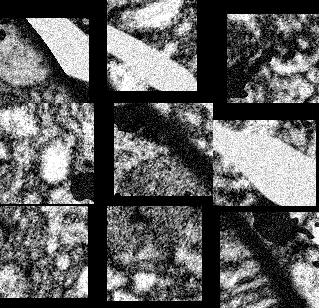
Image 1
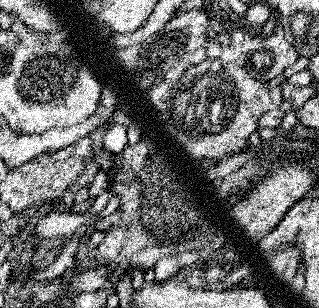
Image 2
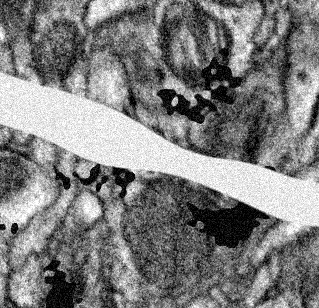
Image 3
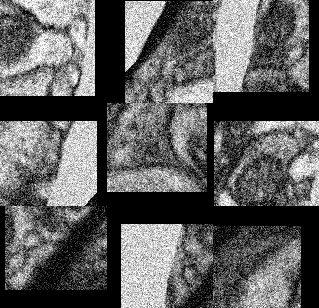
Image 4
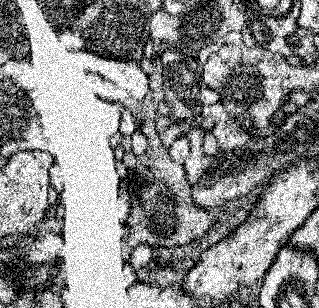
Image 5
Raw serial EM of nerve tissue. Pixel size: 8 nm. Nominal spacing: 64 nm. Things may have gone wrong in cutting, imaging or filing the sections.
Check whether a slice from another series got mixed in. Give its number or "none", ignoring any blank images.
none

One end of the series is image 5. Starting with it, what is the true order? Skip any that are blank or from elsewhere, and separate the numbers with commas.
5, 4, 2, 3, 1

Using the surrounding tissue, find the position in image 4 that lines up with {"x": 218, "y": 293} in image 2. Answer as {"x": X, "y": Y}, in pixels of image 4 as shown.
{"x": 131, "y": 172}

